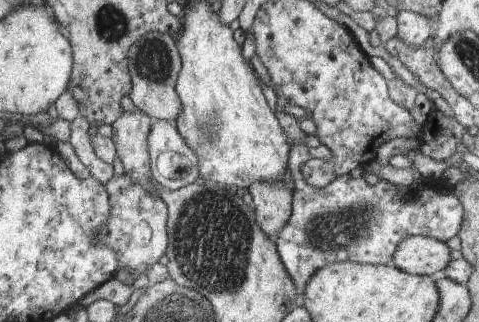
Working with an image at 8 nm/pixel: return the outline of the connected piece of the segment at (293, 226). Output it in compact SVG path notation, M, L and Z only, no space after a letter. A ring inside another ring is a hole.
M302 169L294 178L293 213L275 241L300 296L304 295L314 274L332 263L358 261L388 265L403 238L422 235L440 242L450 241L463 222L462 202L442 177L424 178L432 185L416 191L415 200L405 199L384 179L368 185L363 176L354 178L345 174L330 185L318 188L307 181Z

